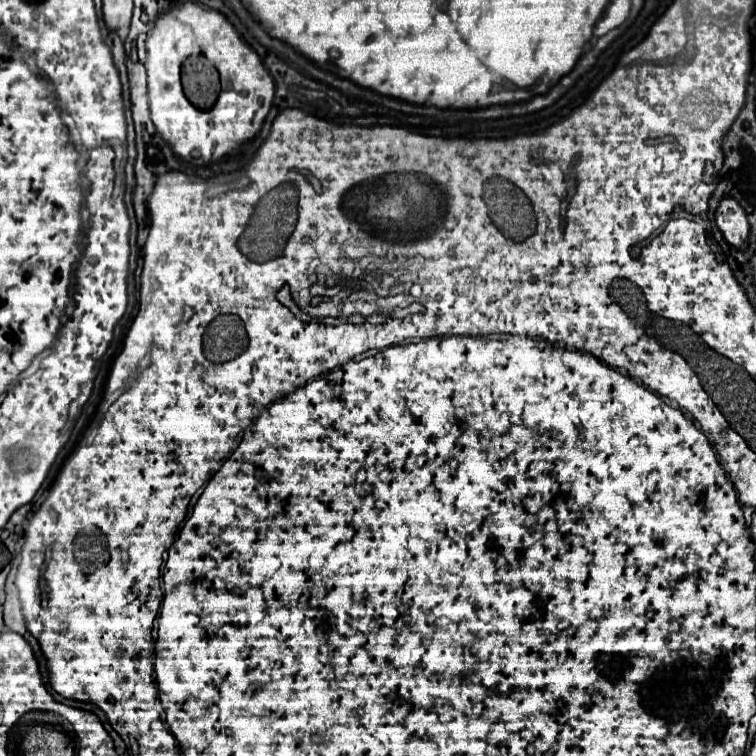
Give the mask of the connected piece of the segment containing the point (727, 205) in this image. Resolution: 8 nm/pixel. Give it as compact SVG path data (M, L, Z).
M723 199L715 213L715 219L729 245L733 245L735 249L747 249L751 227L749 227L747 215L745 215L743 207L739 207L739 203L735 203L733 199Z

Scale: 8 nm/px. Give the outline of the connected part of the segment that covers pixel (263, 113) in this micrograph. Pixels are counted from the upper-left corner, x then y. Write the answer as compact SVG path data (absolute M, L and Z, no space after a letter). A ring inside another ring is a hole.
M177 1L171 7L171 11L163 13L155 21L153 31L149 33L147 39L147 77L149 77L149 111L151 111L151 121L157 127L157 133L163 137L163 141L171 147L171 151L177 157L181 157L187 163L195 161L199 167L211 167L213 163L219 163L225 157L239 155L241 145L255 139L257 133L261 131L275 93L275 85L269 71L263 67L259 55L239 37L235 27L219 11L213 11L193 1L187 3ZM193 53L205 55L221 75L221 93L215 107L209 111L195 109L187 101L181 89L181 65Z

